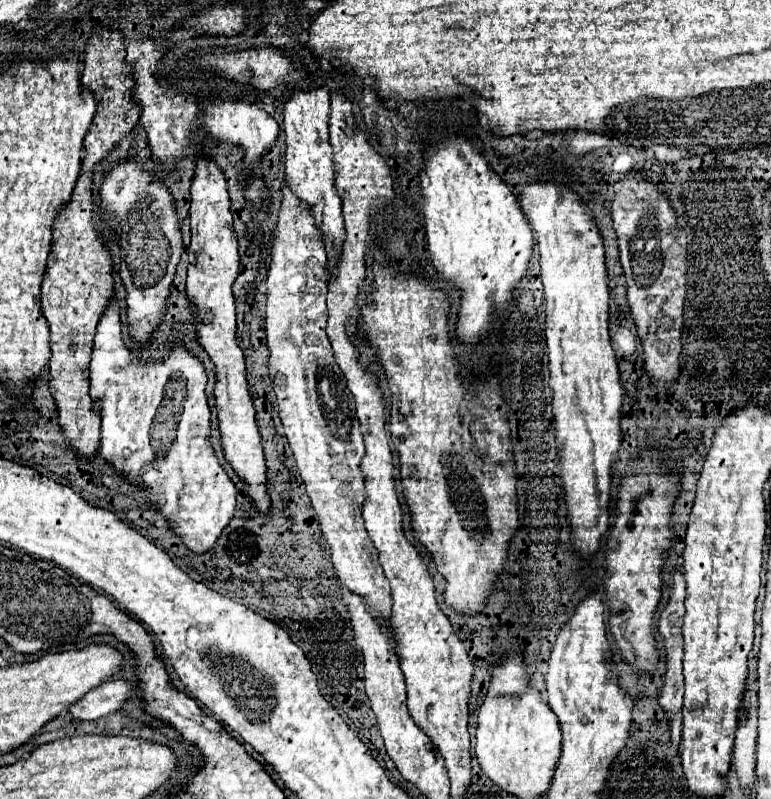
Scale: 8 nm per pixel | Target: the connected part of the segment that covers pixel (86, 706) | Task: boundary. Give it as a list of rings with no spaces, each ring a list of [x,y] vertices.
[[[114,679],[104,681],[100,687],[92,689],[88,695],[84,695],[78,703],[74,703],[68,713],[76,719],[94,721],[104,715],[110,715],[124,707],[124,703],[130,701],[130,683],[126,679]]]

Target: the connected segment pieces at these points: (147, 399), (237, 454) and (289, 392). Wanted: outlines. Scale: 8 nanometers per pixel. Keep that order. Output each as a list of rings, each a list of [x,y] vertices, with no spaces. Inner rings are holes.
[[[116,295],[110,297],[108,301],[108,307],[106,311],[100,315],[100,323],[98,323],[98,331],[96,331],[96,337],[94,337],[94,351],[92,351],[92,361],[90,361],[90,395],[94,399],[100,401],[100,415],[102,415],[102,439],[100,439],[100,455],[102,459],[106,459],[108,463],[112,463],[116,467],[116,471],[120,471],[122,475],[126,475],[132,483],[140,483],[144,485],[154,503],[160,507],[162,515],[172,523],[172,529],[184,539],[186,547],[190,547],[190,551],[194,553],[204,553],[204,551],[210,551],[216,543],[216,539],[220,537],[222,529],[228,525],[228,521],[232,519],[234,515],[234,507],[236,507],[236,497],[238,497],[238,489],[236,485],[232,483],[232,479],[226,475],[226,471],[222,469],[216,453],[214,453],[214,447],[212,447],[212,441],[210,441],[210,407],[208,407],[208,399],[206,399],[206,383],[208,383],[208,375],[206,375],[206,369],[202,365],[202,361],[192,355],[192,351],[186,347],[186,343],[182,341],[182,331],[180,331],[180,323],[172,327],[174,331],[174,337],[170,339],[170,345],[168,345],[168,357],[162,359],[162,361],[142,361],[136,357],[134,351],[126,349],[124,341],[122,341],[122,323],[120,323],[120,301]]]
[[[198,159],[194,179],[192,179],[192,207],[190,207],[190,229],[192,243],[188,247],[188,279],[186,293],[188,299],[198,307],[198,341],[208,351],[216,365],[216,407],[218,423],[222,433],[222,449],[226,461],[234,467],[238,477],[246,479],[250,485],[248,493],[260,511],[268,511],[270,497],[266,493],[266,463],[260,443],[260,433],[254,419],[254,405],[248,393],[246,363],[244,353],[236,339],[236,301],[232,293],[232,283],[238,277],[240,255],[238,239],[232,229],[230,197],[226,191],[226,177],[214,161]]]
[[[284,185],[282,187],[282,207],[280,207],[280,219],[278,219],[278,237],[274,241],[274,247],[272,247],[272,265],[268,269],[268,279],[266,279],[266,285],[268,285],[268,299],[266,299],[266,339],[268,339],[268,349],[270,349],[270,379],[272,379],[272,387],[274,387],[274,393],[278,397],[278,407],[280,407],[280,419],[282,419],[282,425],[284,425],[284,431],[286,431],[286,437],[288,437],[288,443],[290,443],[290,449],[296,457],[296,463],[298,463],[298,471],[300,471],[300,477],[306,485],[306,493],[312,501],[312,507],[316,511],[316,517],[318,517],[318,523],[320,523],[320,529],[322,529],[322,535],[324,539],[328,541],[330,545],[330,551],[332,551],[332,563],[334,563],[334,569],[336,569],[336,575],[338,579],[342,579],[342,583],[362,595],[368,603],[368,607],[374,611],[374,615],[380,615],[386,619],[386,625],[390,627],[388,623],[388,617],[390,617],[390,607],[392,607],[392,599],[390,599],[390,585],[386,583],[386,577],[384,577],[384,571],[378,563],[378,553],[364,529],[364,519],[362,519],[362,501],[366,497],[364,493],[364,481],[362,481],[362,473],[360,473],[360,459],[364,457],[364,443],[362,443],[362,433],[360,433],[360,425],[358,425],[358,417],[356,417],[356,407],[354,407],[354,399],[352,399],[352,393],[348,391],[346,387],[346,379],[340,371],[340,367],[334,363],[334,355],[332,355],[332,347],[330,347],[330,341],[328,341],[328,335],[326,335],[326,317],[328,317],[328,311],[326,311],[326,291],[328,291],[328,277],[326,277],[326,251],[324,251],[324,241],[322,241],[322,233],[318,231],[318,227],[314,225],[314,219],[310,217],[308,211],[300,209],[298,207],[300,201],[296,199],[296,195]]]

